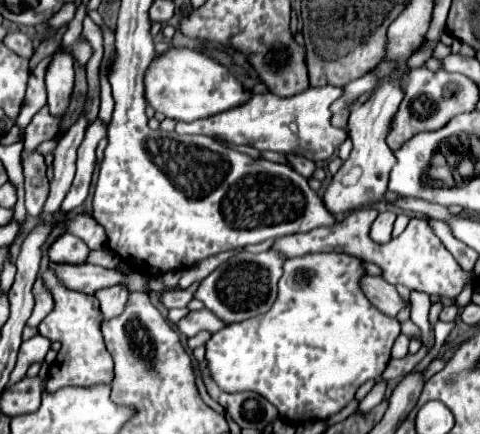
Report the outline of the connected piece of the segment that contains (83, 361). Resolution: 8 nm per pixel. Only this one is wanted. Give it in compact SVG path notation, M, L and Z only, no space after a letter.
M47 270L43 274L43 280L55 298L55 308L39 324L39 334L47 336L51 342L63 344L63 348L57 354L57 362L49 368L47 390L57 392L59 388L65 388L65 386L89 388L97 384L109 384L113 380L113 358L109 356L103 344L101 312L99 312L97 298L65 288L53 270Z

